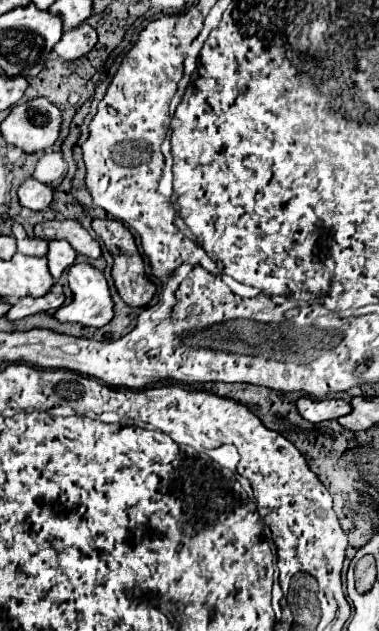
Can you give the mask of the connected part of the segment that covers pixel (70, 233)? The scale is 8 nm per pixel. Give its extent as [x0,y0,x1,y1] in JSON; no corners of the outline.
[34,219,100,259]

